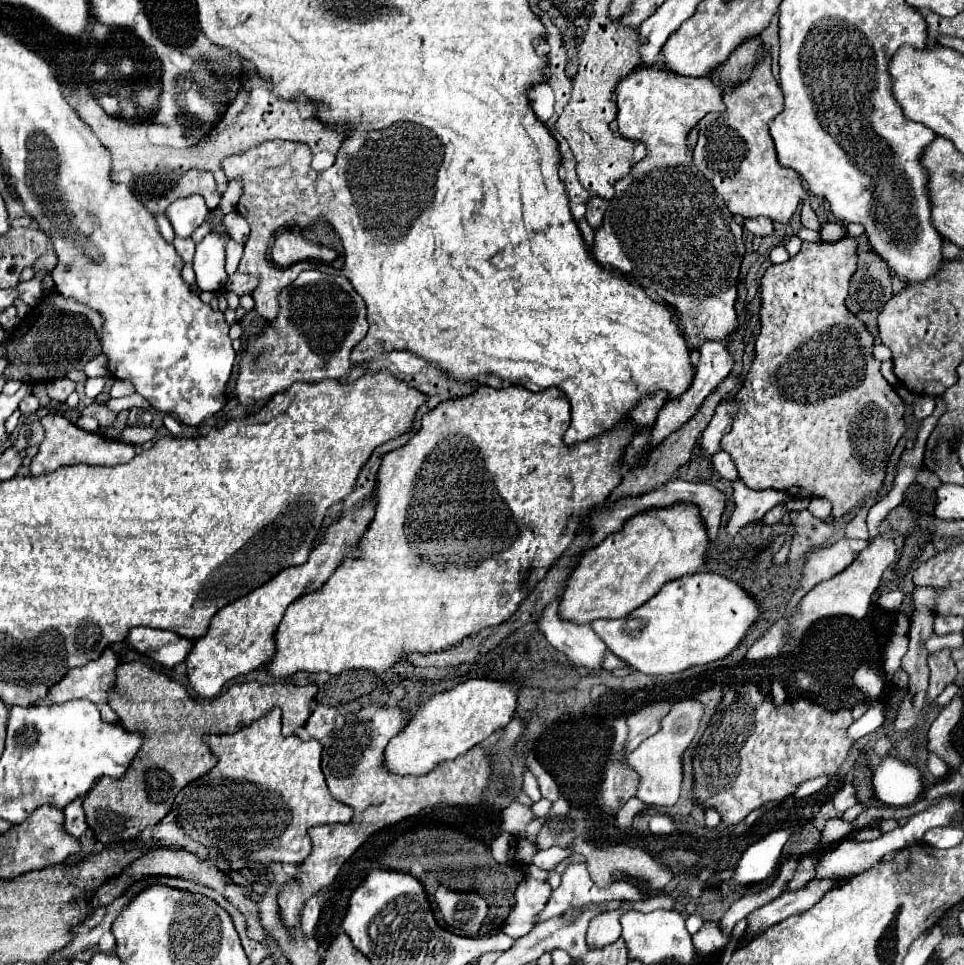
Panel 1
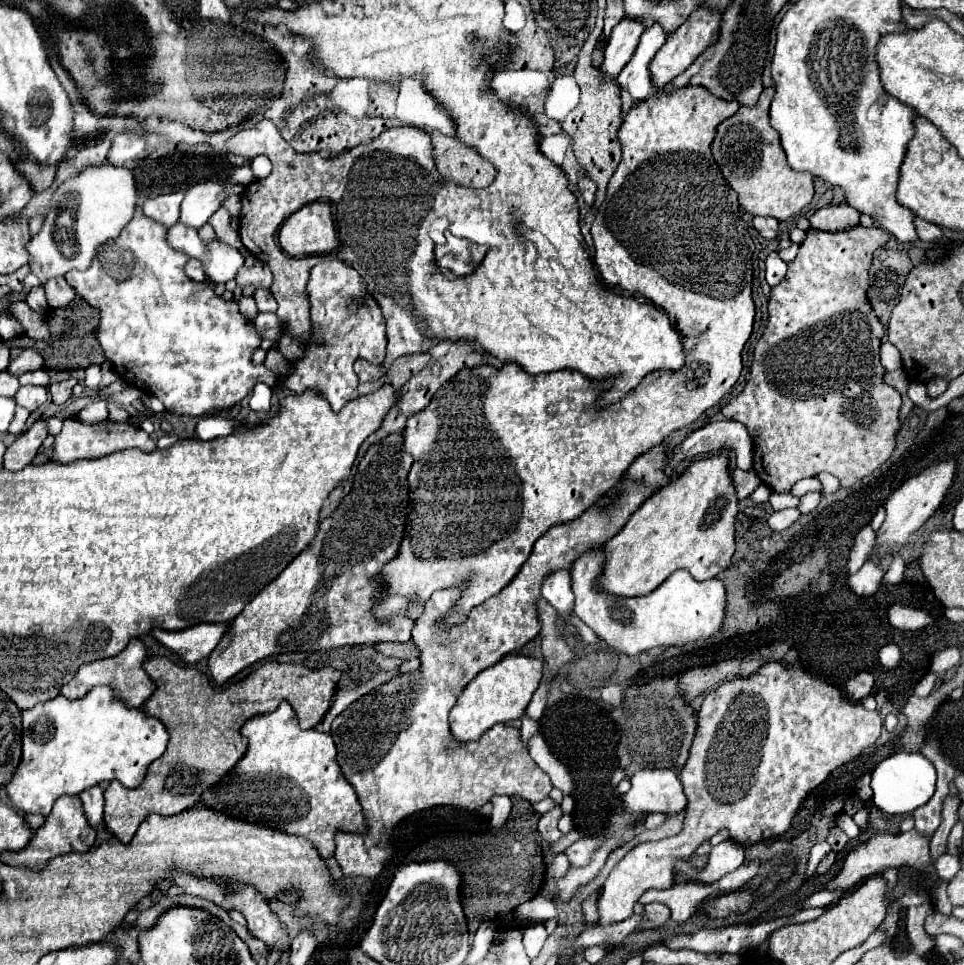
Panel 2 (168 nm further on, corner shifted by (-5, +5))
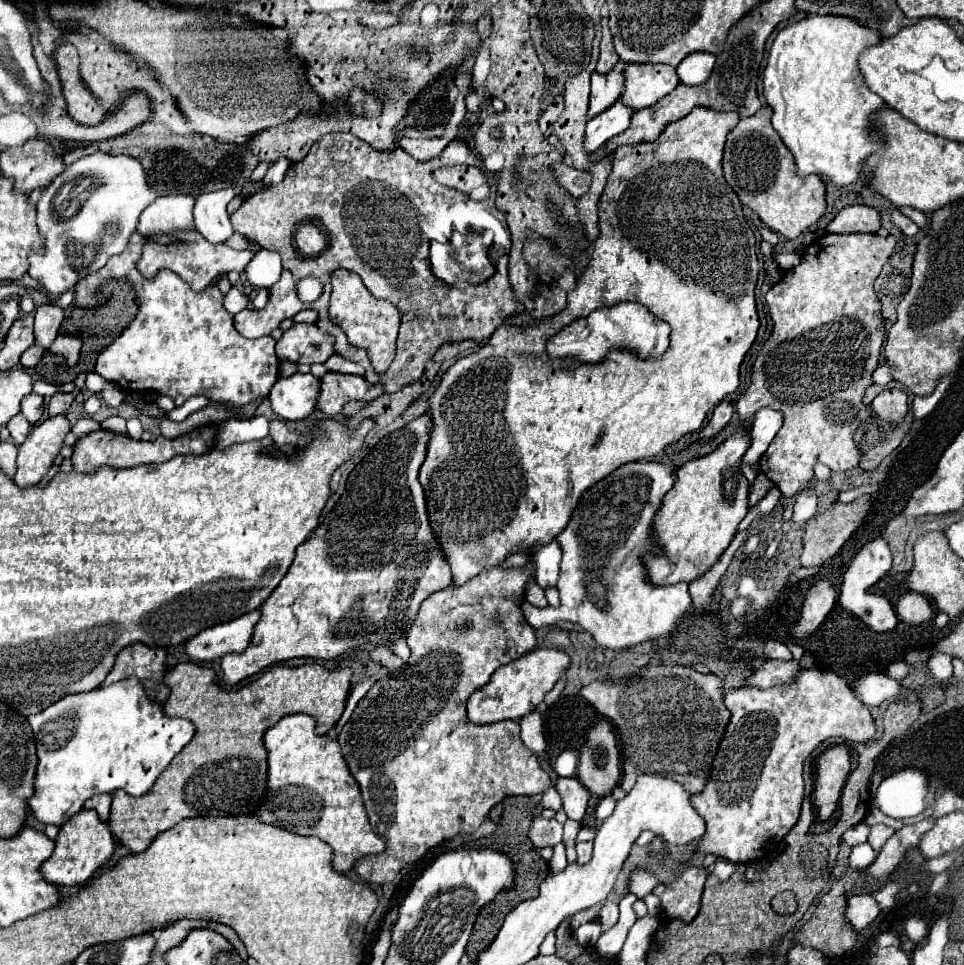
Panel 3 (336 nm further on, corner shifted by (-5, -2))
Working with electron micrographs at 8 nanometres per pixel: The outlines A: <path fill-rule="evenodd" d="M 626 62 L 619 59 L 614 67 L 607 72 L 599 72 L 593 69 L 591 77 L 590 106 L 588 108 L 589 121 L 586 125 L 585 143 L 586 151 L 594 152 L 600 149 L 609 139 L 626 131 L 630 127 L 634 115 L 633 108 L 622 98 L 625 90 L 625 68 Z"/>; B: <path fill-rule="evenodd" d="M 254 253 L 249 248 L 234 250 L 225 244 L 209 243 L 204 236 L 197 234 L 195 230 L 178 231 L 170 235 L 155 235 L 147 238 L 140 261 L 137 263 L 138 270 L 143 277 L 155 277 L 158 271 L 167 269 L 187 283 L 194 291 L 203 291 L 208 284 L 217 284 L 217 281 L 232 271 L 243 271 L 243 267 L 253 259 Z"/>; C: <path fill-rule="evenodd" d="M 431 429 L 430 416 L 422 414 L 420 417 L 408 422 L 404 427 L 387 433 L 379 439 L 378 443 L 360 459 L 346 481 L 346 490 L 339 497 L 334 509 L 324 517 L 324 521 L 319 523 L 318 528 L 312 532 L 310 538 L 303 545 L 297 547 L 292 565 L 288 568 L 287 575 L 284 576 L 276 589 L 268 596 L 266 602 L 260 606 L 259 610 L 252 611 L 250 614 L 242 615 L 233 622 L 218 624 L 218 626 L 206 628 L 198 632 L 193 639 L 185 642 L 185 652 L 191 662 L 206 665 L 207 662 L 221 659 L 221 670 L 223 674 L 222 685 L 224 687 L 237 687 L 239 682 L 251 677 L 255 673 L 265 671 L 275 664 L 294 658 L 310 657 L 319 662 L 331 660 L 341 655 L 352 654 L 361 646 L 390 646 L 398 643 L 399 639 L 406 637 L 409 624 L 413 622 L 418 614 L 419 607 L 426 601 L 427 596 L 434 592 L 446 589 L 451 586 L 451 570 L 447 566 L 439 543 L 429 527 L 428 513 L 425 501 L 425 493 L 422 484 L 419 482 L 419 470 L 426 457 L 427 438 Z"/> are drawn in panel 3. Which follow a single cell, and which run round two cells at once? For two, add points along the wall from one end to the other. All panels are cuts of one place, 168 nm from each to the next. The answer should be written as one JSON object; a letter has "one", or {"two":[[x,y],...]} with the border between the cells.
{"A":{"two":[[621,96],[604,110],[589,118]]},"B":"one","C":{"two":[[259,609],[259,617],[244,650],[228,653],[221,659]]}}

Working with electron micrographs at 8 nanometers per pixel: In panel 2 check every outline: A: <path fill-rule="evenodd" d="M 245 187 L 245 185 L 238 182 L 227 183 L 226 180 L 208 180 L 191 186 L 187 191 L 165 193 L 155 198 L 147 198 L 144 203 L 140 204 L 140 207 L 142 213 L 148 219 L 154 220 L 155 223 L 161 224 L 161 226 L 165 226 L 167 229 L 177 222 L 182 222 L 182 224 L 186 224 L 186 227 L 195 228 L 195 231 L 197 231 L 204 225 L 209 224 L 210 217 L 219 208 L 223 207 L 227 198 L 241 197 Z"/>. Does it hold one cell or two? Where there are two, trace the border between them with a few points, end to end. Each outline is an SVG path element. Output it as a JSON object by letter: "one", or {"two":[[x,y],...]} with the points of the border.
{"A":{"two":[[185,191],[180,205],[179,221]]}}

